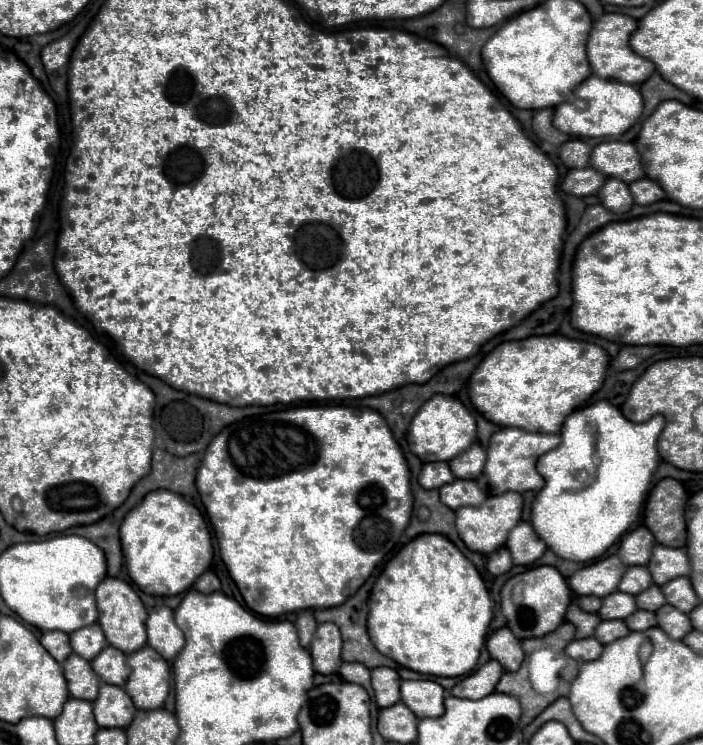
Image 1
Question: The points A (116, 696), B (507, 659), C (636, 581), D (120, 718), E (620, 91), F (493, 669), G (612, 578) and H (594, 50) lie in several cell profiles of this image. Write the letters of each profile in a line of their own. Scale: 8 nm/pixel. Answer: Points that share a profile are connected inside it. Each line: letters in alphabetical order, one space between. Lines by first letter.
A D
B
C
E
F
G
H

